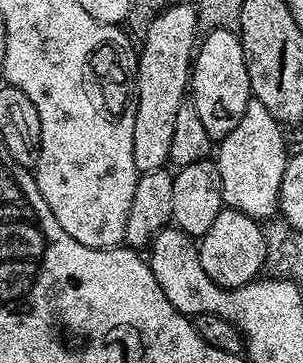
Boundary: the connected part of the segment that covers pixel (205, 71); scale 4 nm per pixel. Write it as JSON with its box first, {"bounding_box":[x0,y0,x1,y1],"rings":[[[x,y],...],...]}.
{"bounding_box":[191,30,251,140],"rings":[[[210,30],[204,35],[205,39],[200,39],[199,45],[195,50],[195,57],[191,62],[191,101],[195,104],[196,110],[199,112],[199,120],[203,120],[203,129],[206,130],[210,140],[220,140],[225,138],[235,128],[235,124],[239,124],[239,120],[243,120],[243,112],[247,112],[247,104],[251,97],[247,64],[244,62],[243,48],[241,47],[241,39],[234,31],[231,30]]]}

